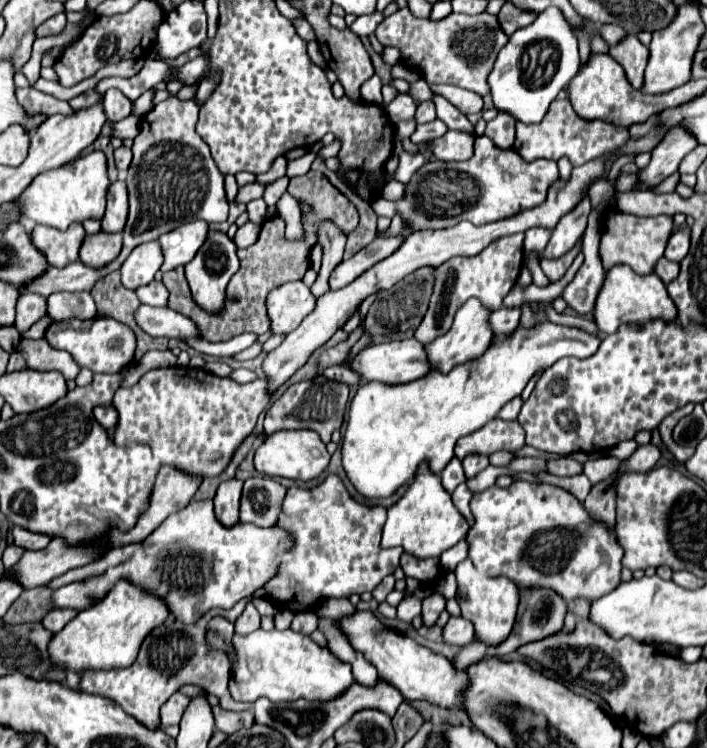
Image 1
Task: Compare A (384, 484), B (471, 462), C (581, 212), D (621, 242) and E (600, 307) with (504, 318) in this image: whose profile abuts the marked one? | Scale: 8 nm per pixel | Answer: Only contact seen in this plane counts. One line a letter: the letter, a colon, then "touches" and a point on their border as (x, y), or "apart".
A: touches (508, 332)
B: apart
C: apart
D: apart
E: apart

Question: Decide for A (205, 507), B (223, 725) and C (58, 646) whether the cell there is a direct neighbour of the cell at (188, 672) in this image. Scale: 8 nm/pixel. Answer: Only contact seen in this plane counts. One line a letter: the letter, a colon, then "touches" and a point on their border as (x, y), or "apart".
A: touches (199, 616)
B: touches (233, 710)
C: touches (134, 657)

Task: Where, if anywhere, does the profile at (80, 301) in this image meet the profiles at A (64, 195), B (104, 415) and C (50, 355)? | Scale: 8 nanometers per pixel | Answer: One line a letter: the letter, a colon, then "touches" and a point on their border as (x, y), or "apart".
A: apart
B: apart
C: apart

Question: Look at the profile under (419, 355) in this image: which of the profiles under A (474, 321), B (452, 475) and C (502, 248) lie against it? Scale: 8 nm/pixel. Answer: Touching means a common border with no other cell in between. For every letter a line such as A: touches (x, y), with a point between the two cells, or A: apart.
A: touches (428, 357)
B: apart
C: touches (419, 340)

